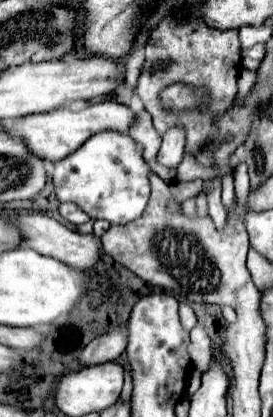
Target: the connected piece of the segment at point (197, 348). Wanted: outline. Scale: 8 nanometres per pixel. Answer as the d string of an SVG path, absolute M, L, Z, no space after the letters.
M198 322L192 332L190 332L190 358L192 358L192 364L200 370L200 372L206 372L208 364L210 364L210 358L212 358L212 352L210 352L210 336L206 332L206 328Z

